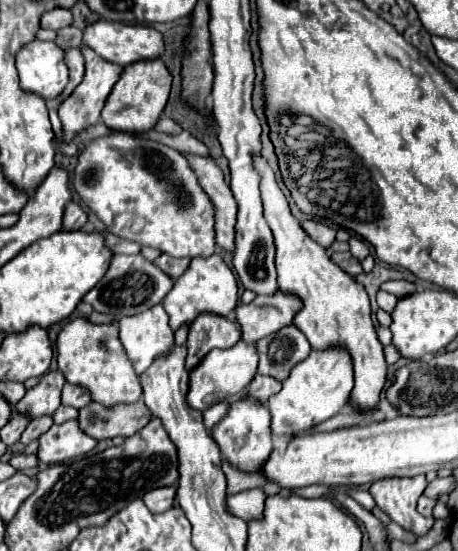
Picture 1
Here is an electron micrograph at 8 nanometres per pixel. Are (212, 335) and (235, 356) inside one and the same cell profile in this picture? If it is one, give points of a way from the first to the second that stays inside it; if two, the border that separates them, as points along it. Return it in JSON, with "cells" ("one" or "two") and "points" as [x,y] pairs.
{"cells":"two","points":[[189,372],[197,368],[210,351],[217,348],[229,349],[237,345],[238,341],[241,340]]}

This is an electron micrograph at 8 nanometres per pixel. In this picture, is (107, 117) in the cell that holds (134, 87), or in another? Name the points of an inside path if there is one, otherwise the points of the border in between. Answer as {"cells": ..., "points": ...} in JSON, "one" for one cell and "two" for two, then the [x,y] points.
{"cells":"one","points":[[114,97]]}

